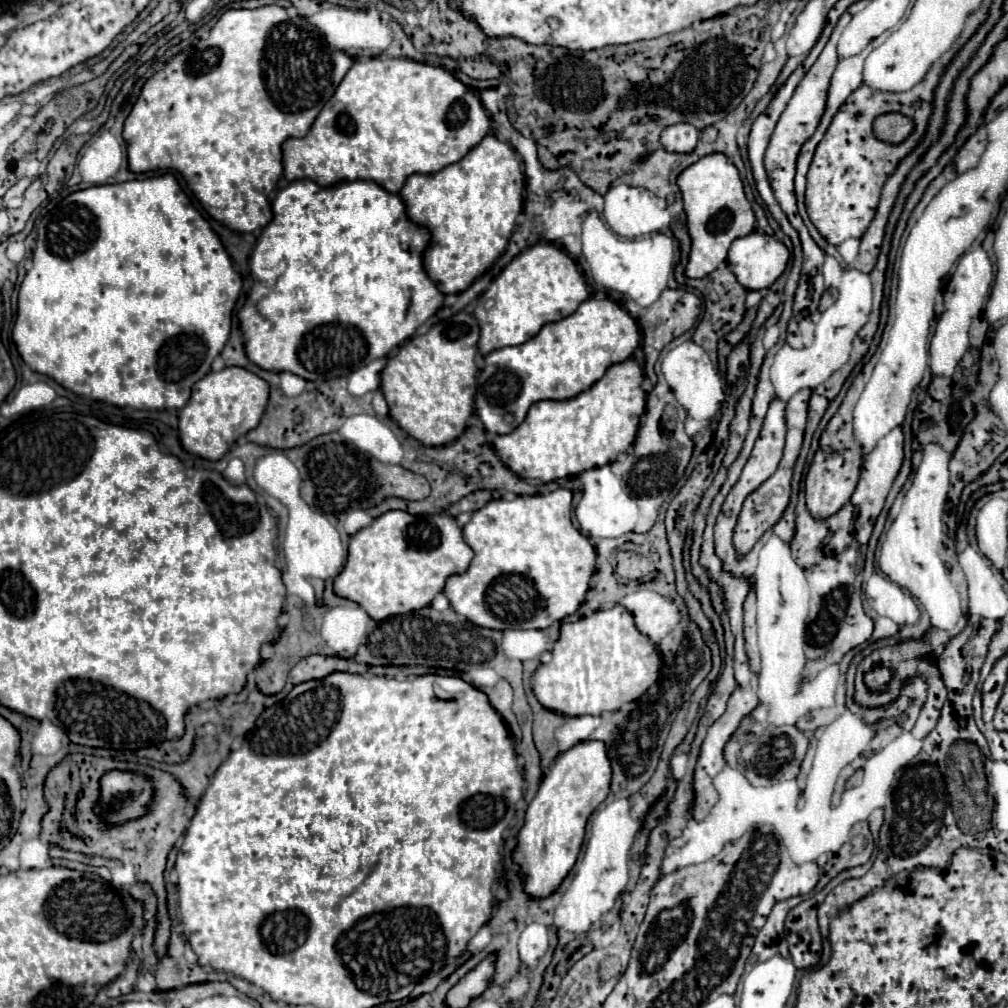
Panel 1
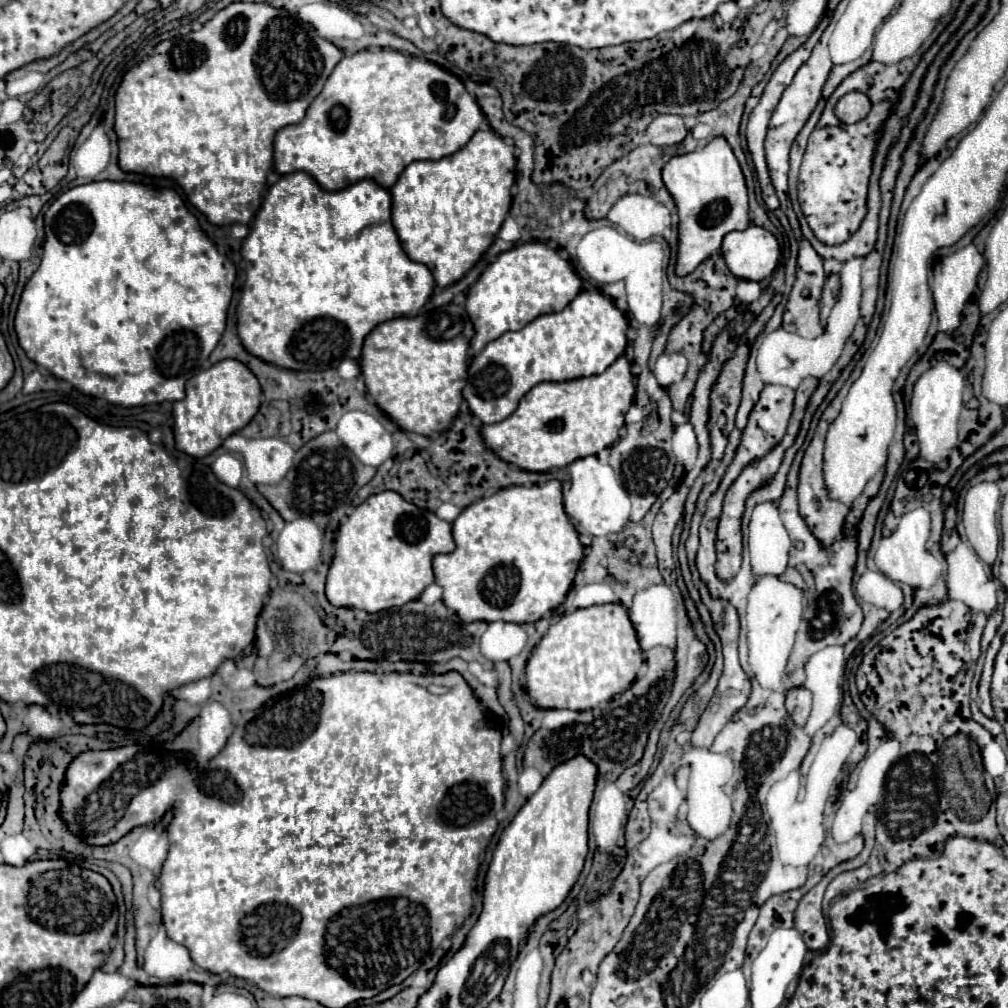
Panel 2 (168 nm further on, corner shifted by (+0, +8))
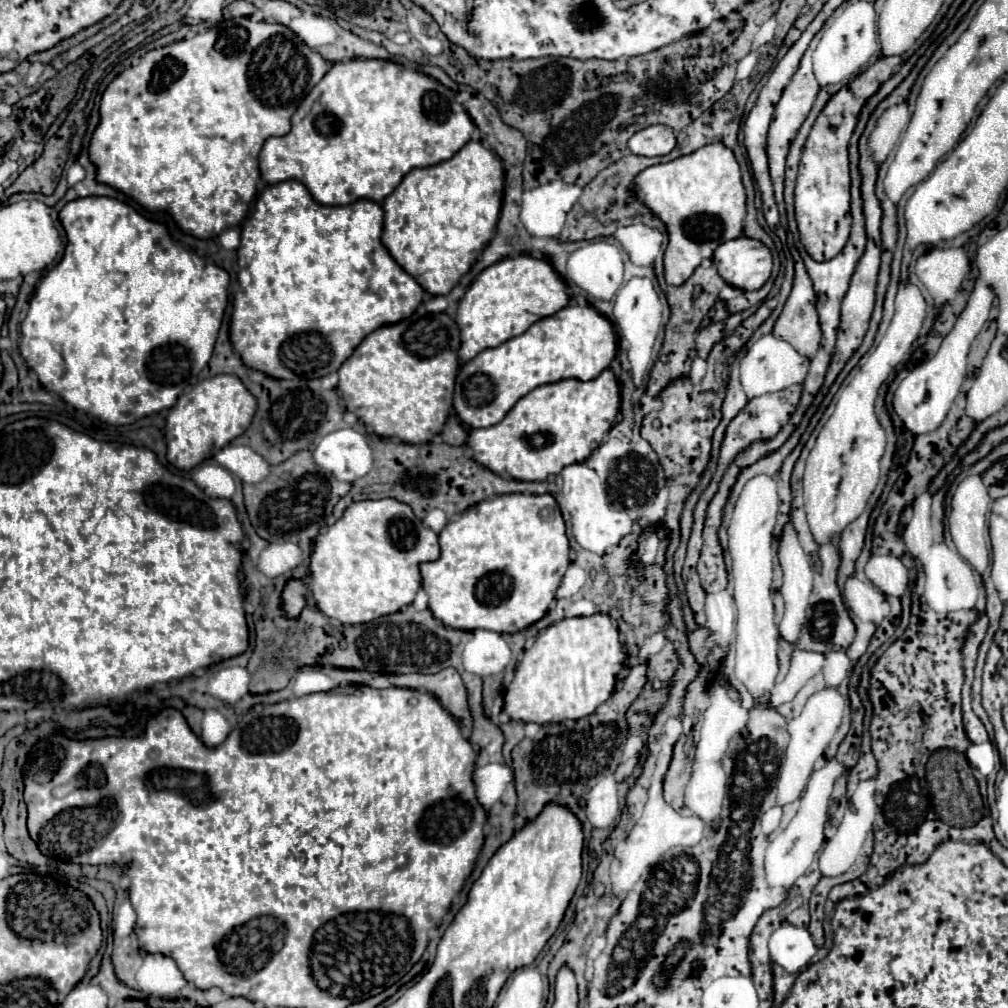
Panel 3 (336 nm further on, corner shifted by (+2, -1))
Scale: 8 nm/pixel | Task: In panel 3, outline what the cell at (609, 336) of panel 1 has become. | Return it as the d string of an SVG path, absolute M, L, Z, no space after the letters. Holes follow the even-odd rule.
M568 304L566 308L558 310L558 314L542 318L534 322L524 334L496 346L488 348L470 362L466 362L460 368L460 382L456 378L456 390L454 390L454 410L458 418L472 426L472 428L486 428L498 424L508 410L530 390L542 384L566 380L566 378L576 378L576 380L594 380L616 356L616 334L606 316L602 316L596 308L592 306L578 306L578 304Z

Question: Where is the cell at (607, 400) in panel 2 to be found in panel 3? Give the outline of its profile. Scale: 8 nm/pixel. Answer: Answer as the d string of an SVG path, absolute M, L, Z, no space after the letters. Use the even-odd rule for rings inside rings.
M606 368L598 378L582 382L576 378L570 380L560 380L554 384L544 384L522 396L514 408L506 414L506 418L494 426L488 428L478 428L470 430L468 434L468 446L472 450L472 458L486 466L490 472L504 476L504 478L514 478L514 480L548 480L564 466L584 462L594 448L598 448L600 440L606 436L610 428L600 428L600 422L606 422L606 426L612 426L620 406L620 388L616 376Z

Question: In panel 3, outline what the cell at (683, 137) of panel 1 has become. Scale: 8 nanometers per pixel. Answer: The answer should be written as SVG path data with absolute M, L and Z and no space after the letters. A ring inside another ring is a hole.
M648 126L628 140L628 150L638 156L664 156L676 146L676 134L668 126Z

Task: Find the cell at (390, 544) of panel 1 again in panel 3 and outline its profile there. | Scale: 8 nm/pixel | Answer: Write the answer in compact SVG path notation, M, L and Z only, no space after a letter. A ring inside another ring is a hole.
M394 498L382 500L364 500L348 506L340 520L322 530L314 540L310 554L310 570L302 578L290 578L282 590L282 610L286 618L298 620L304 606L310 602L316 604L320 612L328 618L334 618L342 624L364 624L376 620L386 614L398 612L402 606L412 604L416 592L422 588L420 580L420 562L432 562L440 556L438 534L422 524L420 518L414 516L412 508Z

